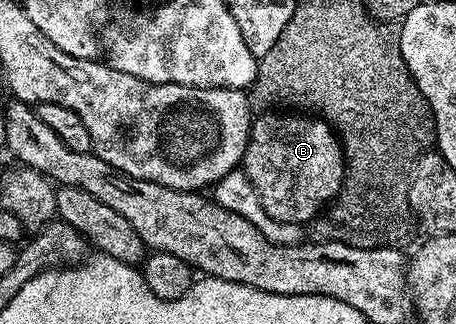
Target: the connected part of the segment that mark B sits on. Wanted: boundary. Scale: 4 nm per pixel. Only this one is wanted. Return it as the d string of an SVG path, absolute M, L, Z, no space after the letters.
M278 110L263 113L253 117L241 171L258 191L260 202L272 219L285 224L309 225L342 191L346 177L342 142L324 120L306 114L283 114Z

